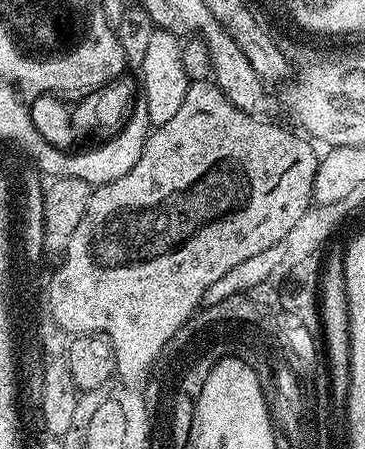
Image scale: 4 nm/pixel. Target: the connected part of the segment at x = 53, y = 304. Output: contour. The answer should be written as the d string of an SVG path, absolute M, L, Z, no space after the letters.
M215 81L191 83L186 92L186 100L182 100L178 112L170 120L166 120L166 124L155 127L144 139L142 156L138 156L138 164L134 164L134 168L130 168L126 176L93 189L90 204L86 204L86 213L83 214L78 228L74 228L72 235L66 239L65 246L68 247L64 250L64 259L61 260L56 275L48 282L46 307L51 314L51 321L57 327L60 325L68 336L103 334L111 342L112 351L116 353L115 373L118 378L120 376L123 385L130 388L134 382L143 378L144 370L149 367L148 362L153 361L152 356L159 350L160 343L165 342L168 334L176 329L177 323L183 322L184 316L195 305L196 299L207 295L219 278L231 270L233 273L242 260L257 256L280 242L286 236L286 232L301 219L302 214L307 212L307 201L316 175L318 153L316 154L315 150L317 147L307 137L296 134L275 126L272 120L255 118L254 115L247 114L242 108L230 102L218 89Z

